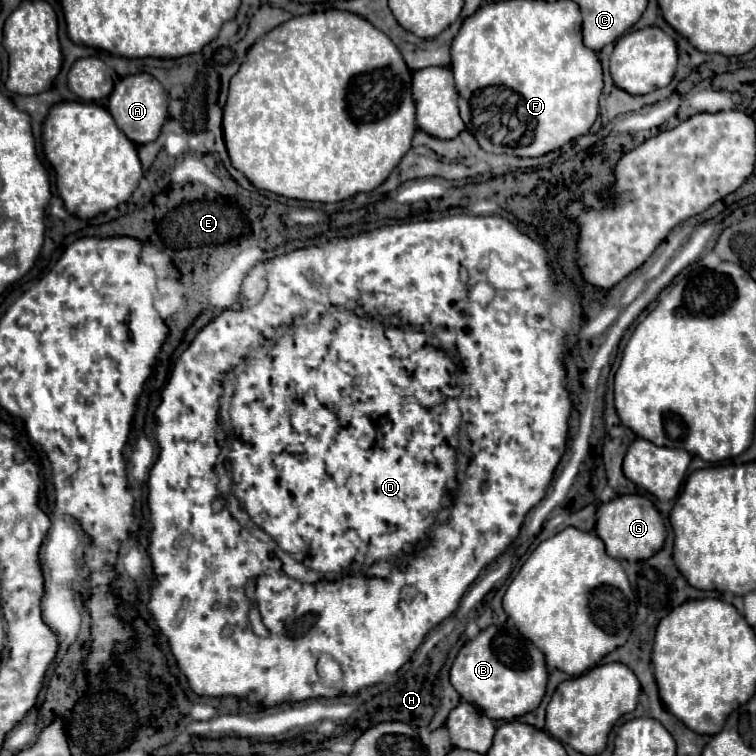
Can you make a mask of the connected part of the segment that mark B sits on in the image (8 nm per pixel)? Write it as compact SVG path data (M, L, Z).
M508 621L480 631L460 649L450 671L450 681L464 701L474 703L474 707L478 707L484 715L490 715L490 719L514 721L516 717L538 709L546 693L548 671L544 655L518 633L512 621Z

